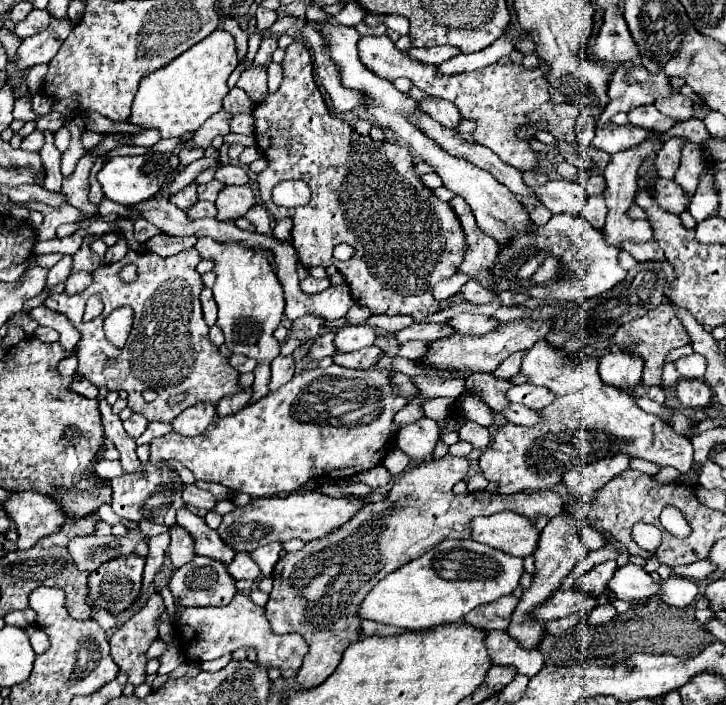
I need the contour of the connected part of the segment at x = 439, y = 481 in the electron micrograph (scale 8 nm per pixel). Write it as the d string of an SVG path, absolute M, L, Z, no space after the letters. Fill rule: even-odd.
M444 456L442 460L430 460L414 466L412 470L406 470L398 480L394 480L394 486L388 490L386 498L380 502L370 502L358 516L352 516L338 532L330 532L330 536L322 536L314 542L308 542L298 552L288 552L286 558L278 560L274 566L272 578L274 588L270 592L268 600L268 622L272 626L274 634L288 634L298 632L308 642L308 654L304 658L304 664L298 672L298 684L300 688L312 688L322 684L338 666L342 652L348 644L358 642L362 638L360 624L362 618L358 616L358 604L370 588L374 588L376 582L380 582L390 572L398 570L400 566L408 564L410 560L422 556L424 552L438 546L442 540L448 538L470 538L468 522L474 516L492 516L496 512L516 512L520 516L530 518L536 522L540 516L556 516L562 510L562 498L552 490L538 490L538 492L518 492L518 494L498 494L488 491L456 495L452 492L454 484L464 480L466 476L466 458L456 456Z

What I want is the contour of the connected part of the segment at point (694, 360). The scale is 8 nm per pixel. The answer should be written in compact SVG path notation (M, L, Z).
M698 354L684 356L676 360L676 368L682 378L702 378L704 376L704 358Z

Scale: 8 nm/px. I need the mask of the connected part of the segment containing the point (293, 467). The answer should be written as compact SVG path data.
M338 364L330 368L314 368L298 372L284 388L246 406L236 416L216 416L206 428L206 434L188 438L176 432L154 438L150 442L150 462L178 460L196 480L218 482L232 492L246 492L252 498L278 496L280 492L294 492L312 478L344 480L358 472L370 470L386 456L394 426L394 414L406 406L402 396L394 396L386 370L350 370Z

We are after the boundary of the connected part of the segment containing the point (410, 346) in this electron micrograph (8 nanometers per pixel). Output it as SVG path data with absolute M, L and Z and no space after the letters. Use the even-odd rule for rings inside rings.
M410 340L410 342L404 342L404 344L398 344L398 356L402 358L420 358L422 354L426 352L426 344L424 342L418 342L418 340Z

